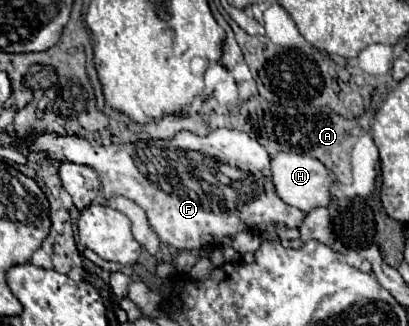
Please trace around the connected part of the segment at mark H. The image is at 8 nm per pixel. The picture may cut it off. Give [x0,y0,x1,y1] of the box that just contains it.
[272,152,336,212]

